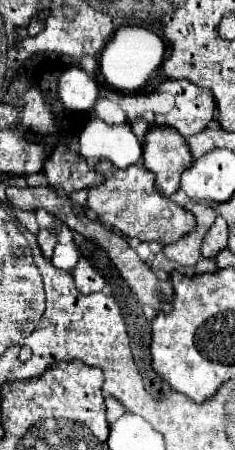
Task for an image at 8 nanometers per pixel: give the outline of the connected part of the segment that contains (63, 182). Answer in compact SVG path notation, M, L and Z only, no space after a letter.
M57 146L51 152L43 164L43 174L53 188L59 188L67 194L101 182L101 174L89 168L87 160L81 154L73 152L69 146Z

